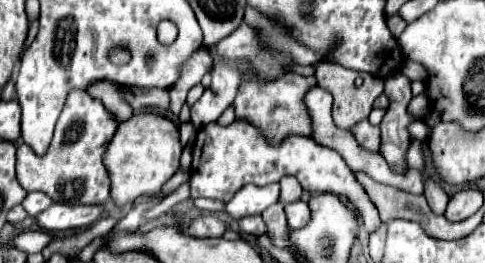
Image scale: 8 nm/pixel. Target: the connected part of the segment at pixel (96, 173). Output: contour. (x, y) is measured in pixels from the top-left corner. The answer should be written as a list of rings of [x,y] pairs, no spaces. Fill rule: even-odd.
[[[85,91],[69,93],[49,149],[43,155],[37,155],[25,143],[17,147],[17,179],[21,181],[21,187],[25,191],[41,191],[57,203],[103,205],[109,199],[109,177],[103,165],[103,151],[115,129],[115,117],[99,99],[89,97]]]

